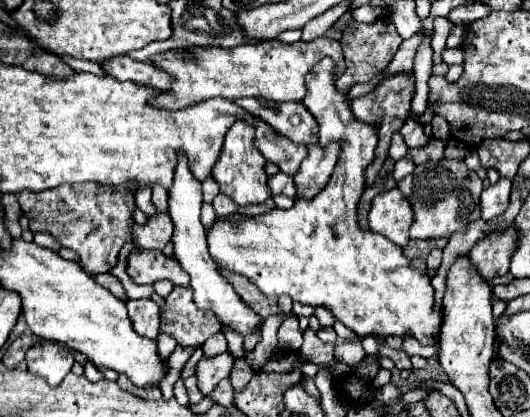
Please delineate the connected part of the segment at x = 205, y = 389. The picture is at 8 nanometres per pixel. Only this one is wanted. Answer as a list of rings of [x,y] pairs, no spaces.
[[[221,353],[221,355],[211,357],[211,359],[203,357],[203,359],[199,361],[197,373],[195,373],[195,375],[197,375],[197,387],[199,387],[199,391],[201,391],[203,395],[209,395],[221,379],[229,377],[231,367],[233,367],[233,361],[235,361],[235,359],[229,357],[227,353]]]

